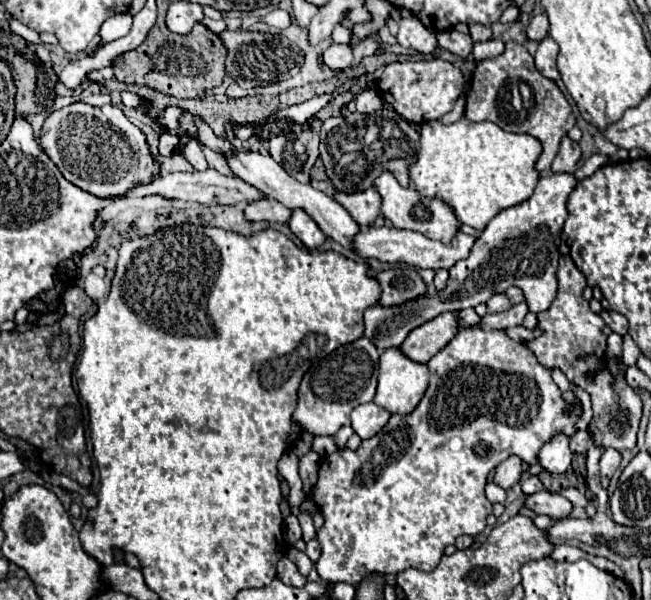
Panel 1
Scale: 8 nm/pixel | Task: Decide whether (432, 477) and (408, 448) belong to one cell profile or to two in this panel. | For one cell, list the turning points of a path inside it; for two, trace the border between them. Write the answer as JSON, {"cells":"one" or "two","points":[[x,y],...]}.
{"cells":"one","points":[[411,470]]}

